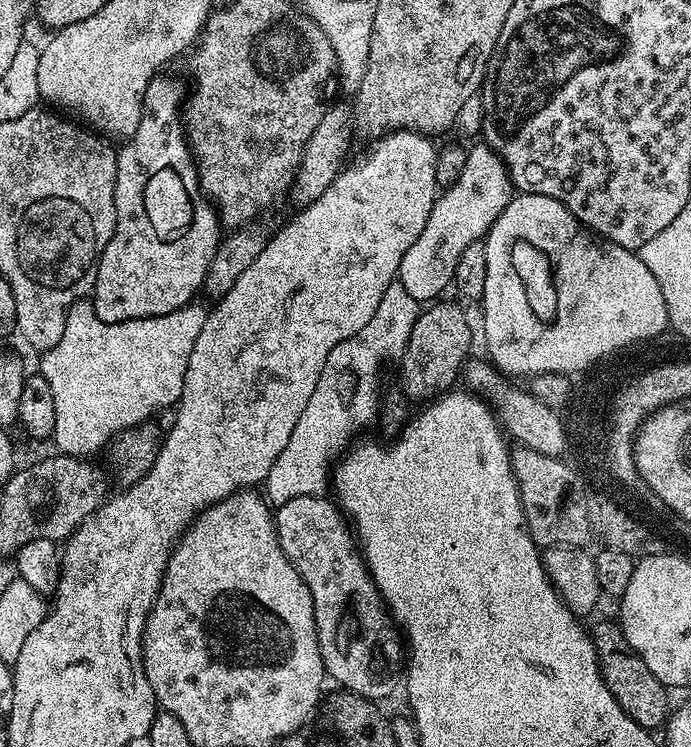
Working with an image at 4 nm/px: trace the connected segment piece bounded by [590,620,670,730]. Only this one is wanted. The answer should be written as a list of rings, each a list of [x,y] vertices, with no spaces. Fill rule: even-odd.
[[[600,620],[590,632],[594,646],[596,647],[596,657],[600,663],[600,673],[610,690],[610,694],[634,718],[634,722],[641,724],[643,728],[649,730],[660,730],[665,727],[666,721],[670,715],[668,708],[669,689],[664,687],[654,674],[650,674],[650,669],[646,667],[646,662],[638,658],[636,651],[626,642],[624,632],[619,623],[608,620]],[[657,728],[657,729],[656,729]]]

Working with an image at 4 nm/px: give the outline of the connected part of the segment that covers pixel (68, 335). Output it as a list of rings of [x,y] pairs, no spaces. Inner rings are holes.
[[[77,302],[68,312],[66,330],[58,346],[48,349],[39,357],[39,375],[50,382],[54,394],[54,430],[51,439],[65,456],[87,457],[88,452],[103,449],[113,438],[125,432],[127,428],[138,428],[151,421],[155,412],[163,408],[171,409],[182,394],[182,382],[186,378],[186,362],[190,362],[190,350],[202,334],[208,312],[193,302],[170,314],[151,316],[145,320],[127,320],[117,324],[107,324],[96,316],[91,303]]]

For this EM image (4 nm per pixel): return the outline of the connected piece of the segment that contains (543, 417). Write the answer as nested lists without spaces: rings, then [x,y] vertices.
[[[484,358],[481,360],[469,359],[462,369],[462,380],[463,383],[469,384],[465,385],[473,393],[485,394],[484,392],[488,392],[487,399],[490,401],[503,431],[511,439],[513,436],[517,445],[530,450],[538,450],[538,454],[547,456],[563,457],[565,455],[564,447],[569,447],[570,441],[561,413],[555,408],[546,406],[546,402],[534,398],[534,394],[528,391],[527,387],[515,388],[512,385],[515,383],[502,378],[501,373],[497,372],[495,367]]]

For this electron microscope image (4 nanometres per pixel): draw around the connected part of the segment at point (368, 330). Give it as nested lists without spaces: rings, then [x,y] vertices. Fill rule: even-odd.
[[[394,282],[388,287],[386,294],[382,294],[382,302],[378,302],[374,318],[370,318],[370,322],[366,322],[366,326],[362,326],[362,330],[354,334],[354,338],[346,338],[346,342],[338,342],[338,346],[330,350],[330,358],[326,358],[326,366],[322,366],[322,374],[318,374],[318,386],[314,386],[310,403],[306,410],[302,410],[294,431],[290,433],[290,442],[286,442],[282,454],[274,458],[274,466],[270,466],[270,474],[264,479],[262,488],[269,505],[279,506],[282,502],[290,502],[290,498],[322,496],[329,491],[330,469],[341,455],[342,449],[353,439],[351,436],[355,432],[362,431],[368,423],[371,425],[377,419],[377,409],[382,397],[380,363],[383,360],[395,361],[404,353],[410,330],[414,330],[414,322],[421,311],[421,305],[406,292],[405,287]]]

